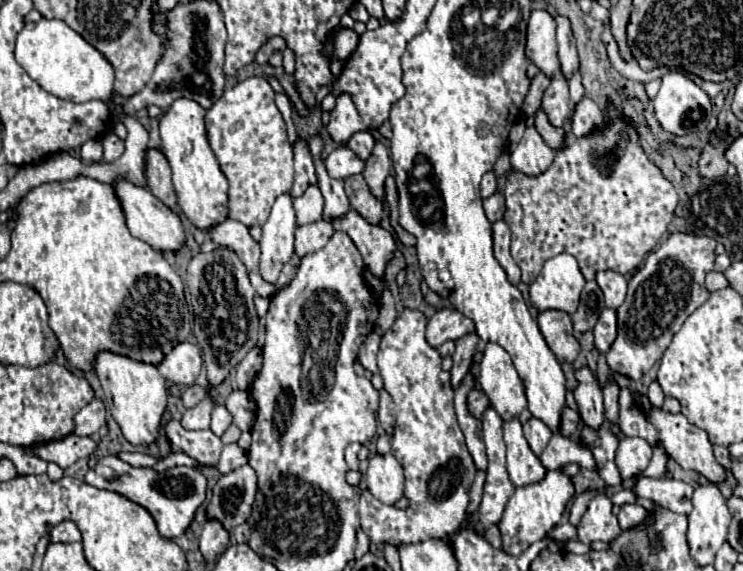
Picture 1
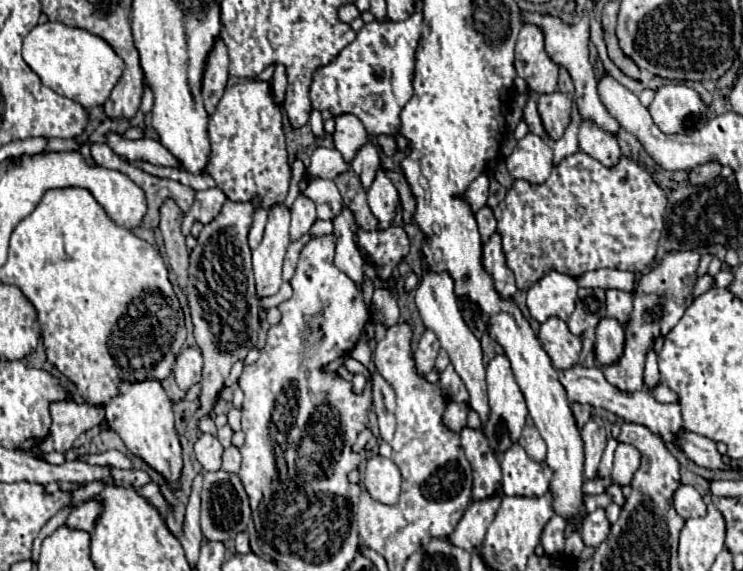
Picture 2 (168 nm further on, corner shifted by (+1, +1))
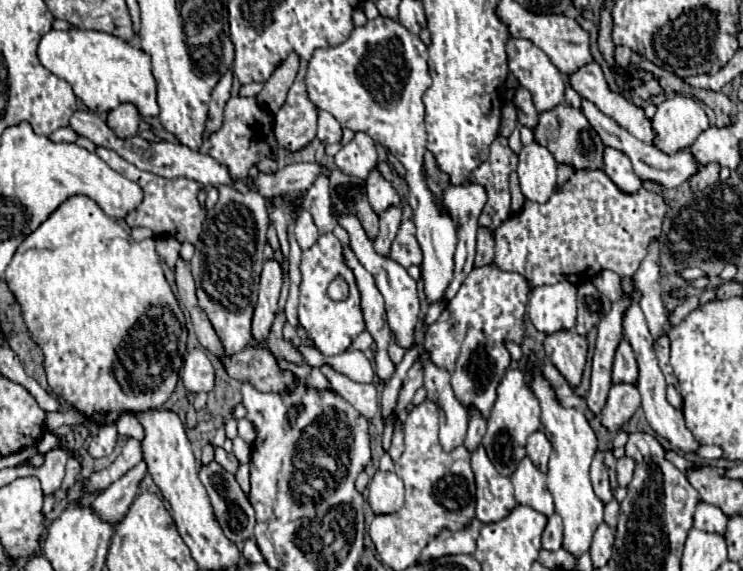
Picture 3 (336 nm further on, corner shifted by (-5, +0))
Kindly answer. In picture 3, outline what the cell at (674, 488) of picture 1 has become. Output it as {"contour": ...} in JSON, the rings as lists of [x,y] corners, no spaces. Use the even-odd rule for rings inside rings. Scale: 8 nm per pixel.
{"contour":[[[703,500],[697,502],[693,520],[695,520],[695,528],[705,530],[705,532],[719,532],[719,534],[723,534],[725,526],[727,526],[727,516],[717,506],[711,506],[711,504],[703,502]]]}

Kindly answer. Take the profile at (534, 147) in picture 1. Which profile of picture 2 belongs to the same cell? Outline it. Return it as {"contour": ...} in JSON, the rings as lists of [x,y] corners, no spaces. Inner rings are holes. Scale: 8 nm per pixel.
{"contour":[[[527,133],[515,147],[515,151],[505,159],[509,173],[515,179],[541,185],[547,181],[553,169],[551,147],[537,135]]]}

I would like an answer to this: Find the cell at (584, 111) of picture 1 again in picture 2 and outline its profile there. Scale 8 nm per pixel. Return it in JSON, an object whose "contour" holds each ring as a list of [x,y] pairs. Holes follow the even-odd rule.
{"contour":[[[583,121],[579,125],[579,147],[583,153],[595,157],[605,167],[615,167],[621,159],[621,151],[617,139],[603,129],[597,129],[591,121]]]}

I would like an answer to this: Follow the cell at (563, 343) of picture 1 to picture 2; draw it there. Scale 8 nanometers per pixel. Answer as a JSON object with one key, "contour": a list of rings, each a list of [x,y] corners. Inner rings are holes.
{"contour":[[[559,317],[547,319],[539,329],[539,343],[549,355],[555,369],[569,369],[577,365],[581,353],[581,337],[567,329],[567,323]]]}

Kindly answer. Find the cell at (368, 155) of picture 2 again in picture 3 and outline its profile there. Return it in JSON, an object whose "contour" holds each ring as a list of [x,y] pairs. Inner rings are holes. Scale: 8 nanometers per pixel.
{"contour":[[[373,168],[371,174],[369,174],[369,178],[367,178],[367,196],[369,196],[371,208],[373,208],[377,214],[383,212],[383,210],[389,208],[389,206],[401,202],[399,194],[397,194],[395,188],[391,186],[391,182],[387,182],[377,168]]]}

